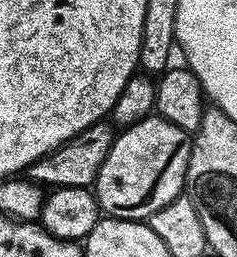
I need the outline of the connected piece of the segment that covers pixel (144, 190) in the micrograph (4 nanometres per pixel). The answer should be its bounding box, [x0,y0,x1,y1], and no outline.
[96,114,192,222]

